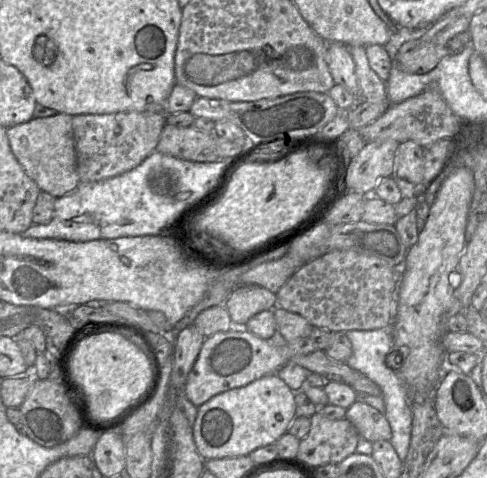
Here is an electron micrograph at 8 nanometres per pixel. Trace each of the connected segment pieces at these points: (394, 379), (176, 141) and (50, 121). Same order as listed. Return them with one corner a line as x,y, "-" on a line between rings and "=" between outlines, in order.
391,327
371,331
347,331
345,335
352,344
353,352
345,362
350,368
359,371
368,379
376,383
381,389
381,396
385,403
385,417
392,431
391,444
399,459
404,462
410,445
412,432
412,406
410,394
407,393
399,376
386,365
386,358
393,350
393,336
=
166,123
156,151
194,162
217,162
216,137
214,133
=
64,113
32,118
30,121
7,128
7,137
17,161
41,192
58,198
74,191
80,183
77,156
72,130
72,117

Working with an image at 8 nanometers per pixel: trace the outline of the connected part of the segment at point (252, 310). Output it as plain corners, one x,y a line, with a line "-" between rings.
257,285
238,286
230,293
224,306
234,323
246,325
259,312
277,307
277,298
276,294

